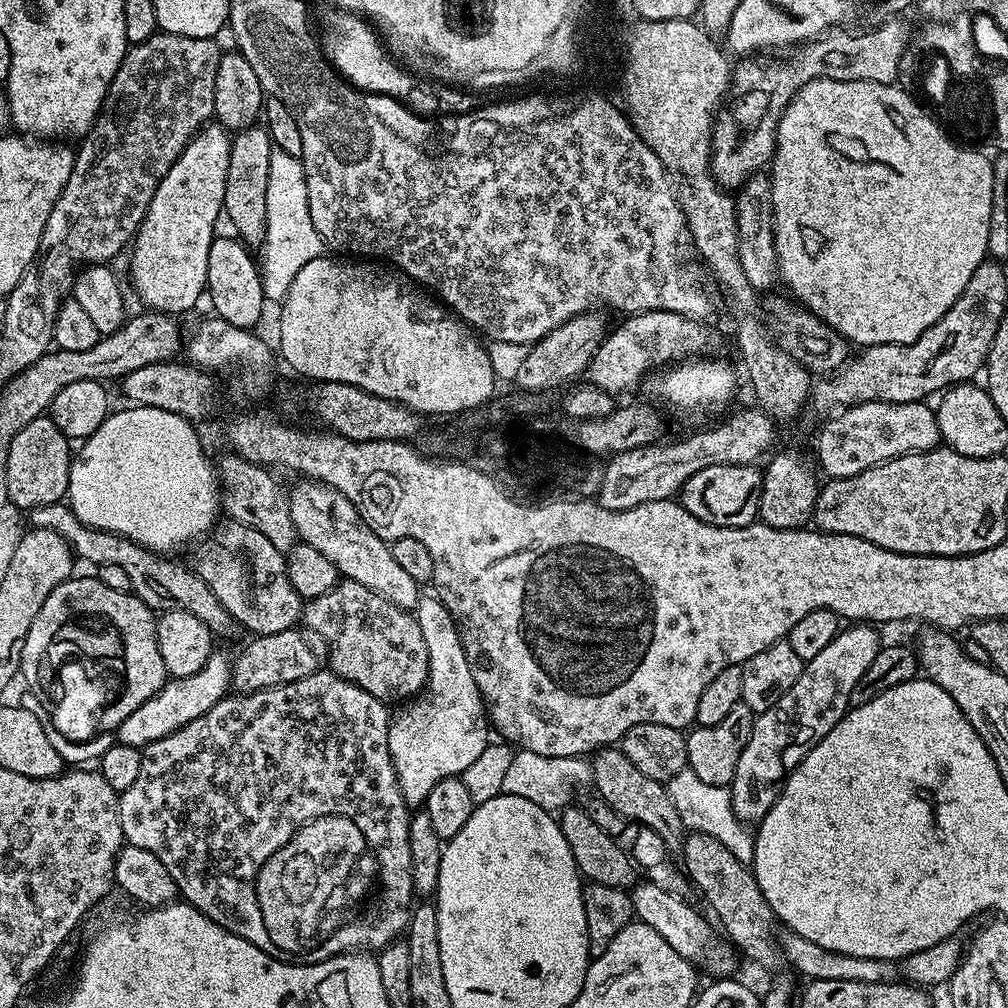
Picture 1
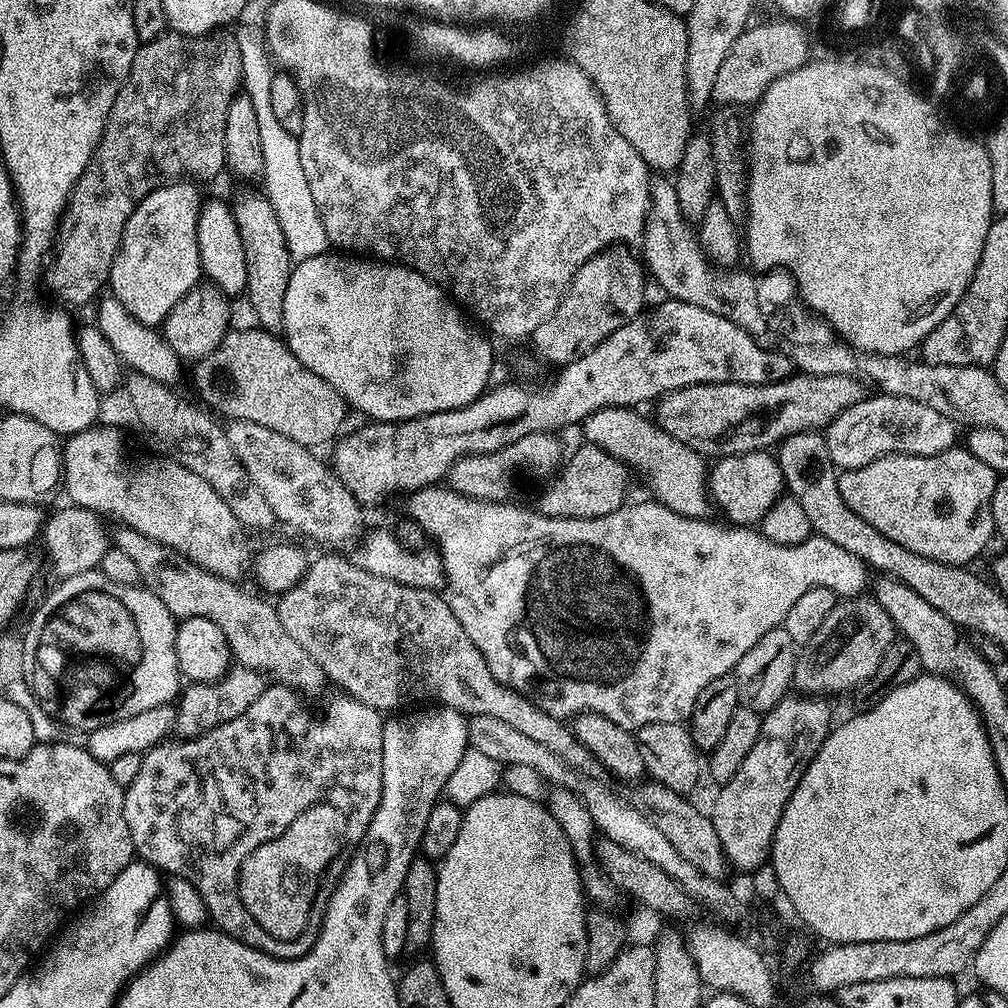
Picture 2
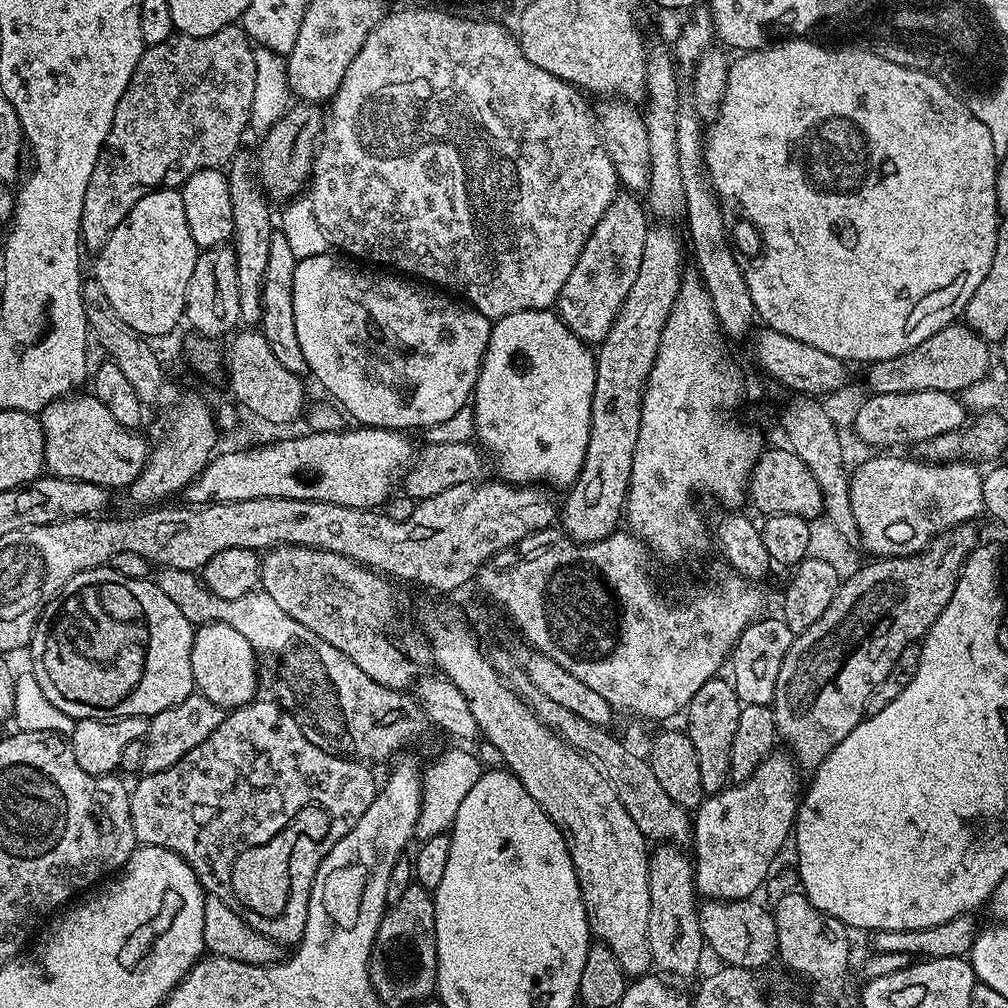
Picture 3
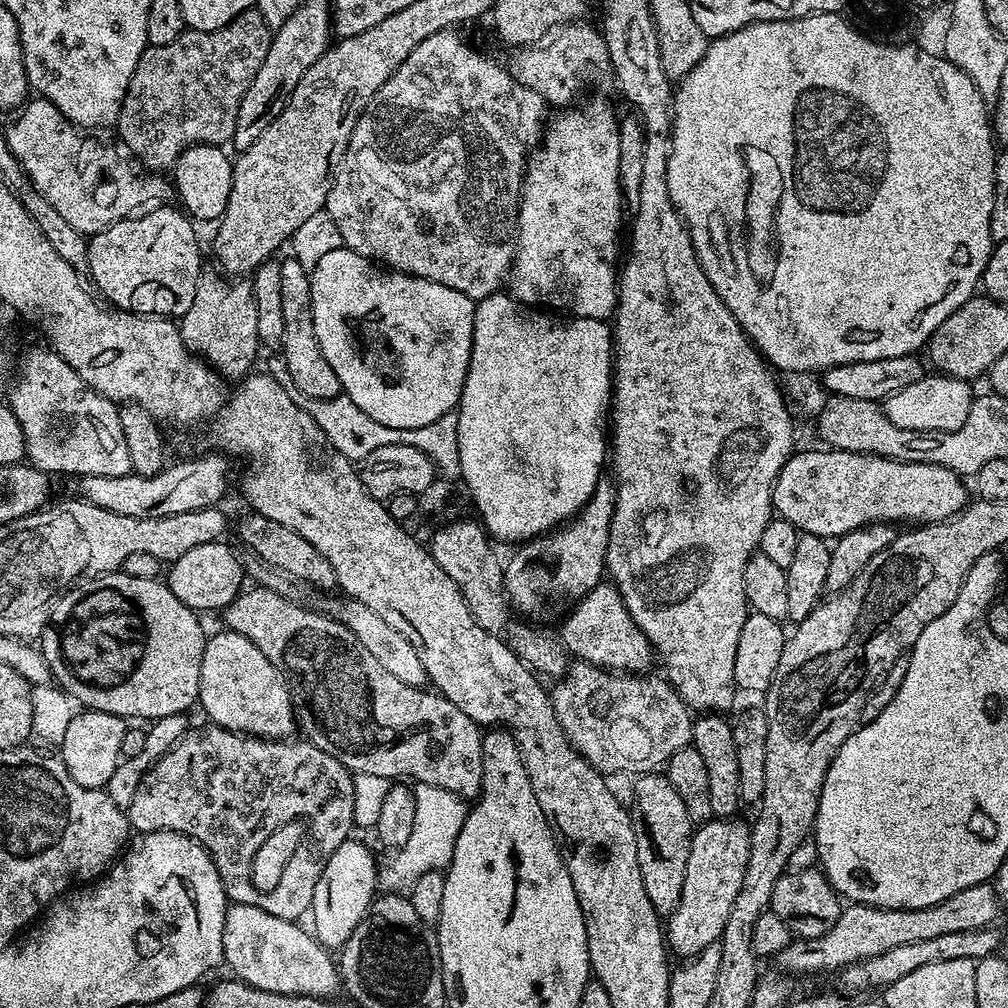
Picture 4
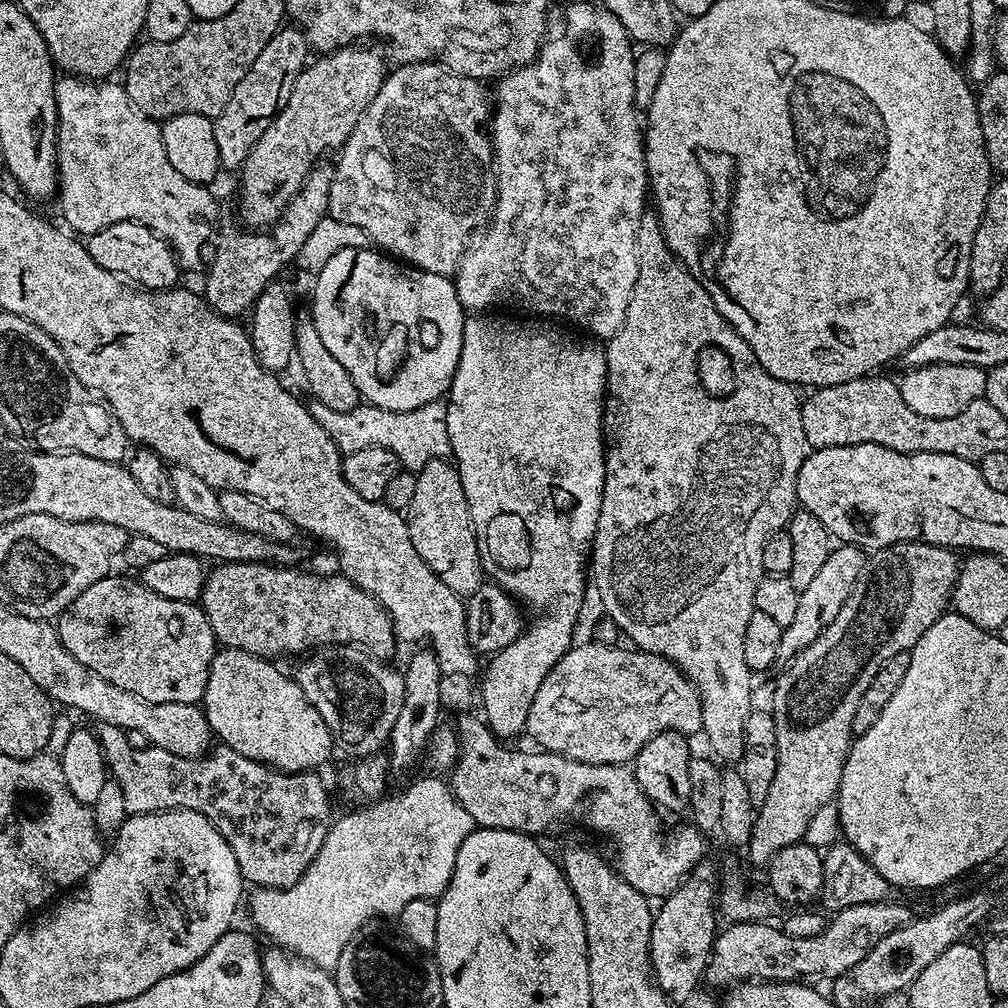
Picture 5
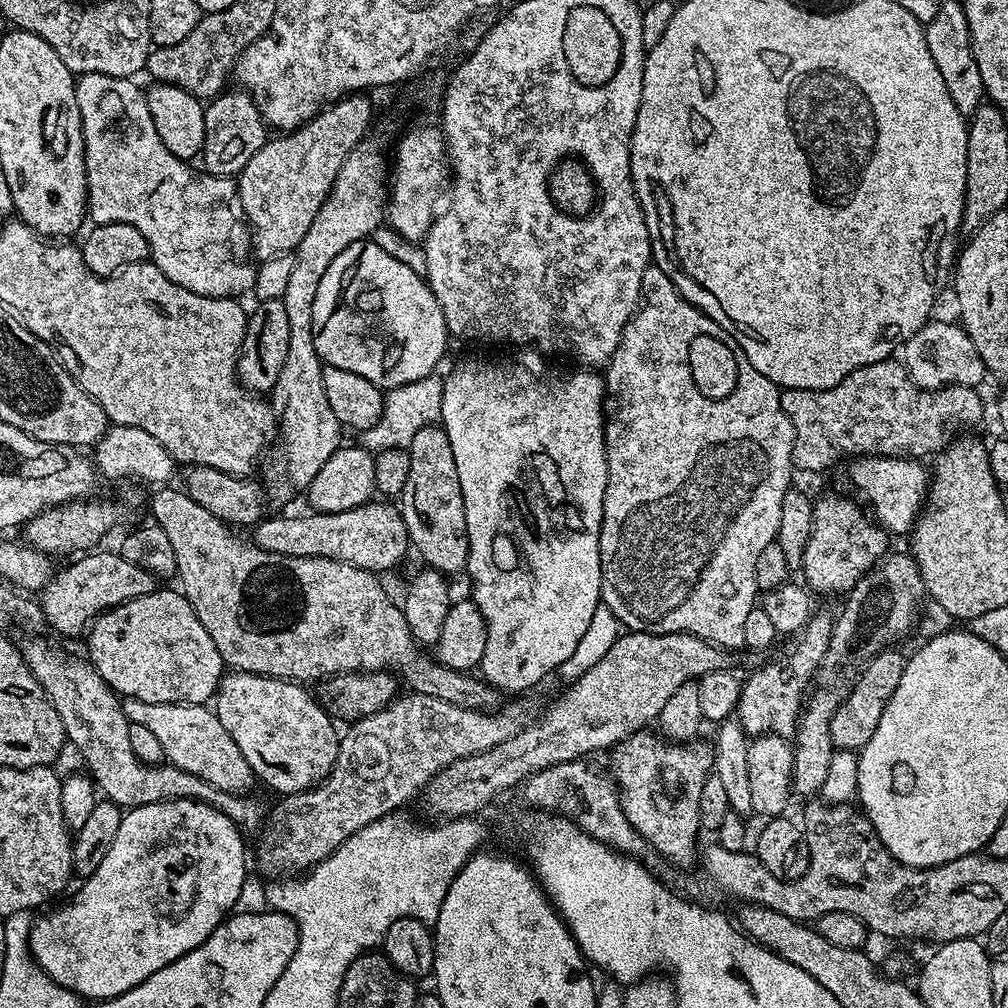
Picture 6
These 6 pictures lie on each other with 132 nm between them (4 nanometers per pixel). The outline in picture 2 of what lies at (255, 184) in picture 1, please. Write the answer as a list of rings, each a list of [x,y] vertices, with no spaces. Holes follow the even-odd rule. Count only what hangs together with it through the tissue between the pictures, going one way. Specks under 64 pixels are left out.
[[[256,186],[241,188],[244,189],[236,197],[231,197],[230,203],[246,255],[247,286],[244,296],[256,316],[255,323],[265,332],[278,334],[284,327],[284,302],[294,261],[286,246],[282,222],[278,222],[278,214],[274,214],[274,206],[270,206],[267,195]]]

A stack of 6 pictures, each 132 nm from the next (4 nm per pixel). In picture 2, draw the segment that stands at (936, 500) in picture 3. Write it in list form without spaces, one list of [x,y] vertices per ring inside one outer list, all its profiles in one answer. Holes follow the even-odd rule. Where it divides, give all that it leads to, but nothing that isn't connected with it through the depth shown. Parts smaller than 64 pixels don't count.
[[[957,446],[929,456],[901,452],[878,456],[866,466],[841,471],[837,482],[846,505],[855,514],[866,518],[866,522],[870,522],[874,530],[882,530],[882,534],[886,534],[890,542],[898,542],[898,546],[906,546],[906,550],[914,550],[914,554],[922,554],[922,558],[930,558],[943,564],[968,566],[994,540],[996,527],[992,517],[992,499],[997,479],[998,473],[986,466],[986,462],[974,458],[967,447]]]

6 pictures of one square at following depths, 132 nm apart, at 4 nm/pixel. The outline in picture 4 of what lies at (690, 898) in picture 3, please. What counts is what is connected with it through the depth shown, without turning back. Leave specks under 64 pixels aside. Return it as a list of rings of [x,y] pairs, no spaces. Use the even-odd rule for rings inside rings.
[[[646,772],[635,777],[636,780],[636,808],[644,819],[644,828],[652,839],[652,848],[656,852],[642,850],[638,854],[638,862],[642,870],[642,886],[646,890],[646,898],[654,906],[658,914],[670,914],[678,906],[682,894],[682,882],[686,878],[686,862],[690,858],[690,846],[692,845],[692,833],[694,825],[690,814],[686,814],[686,805],[678,795],[678,790],[668,781],[667,775],[656,772]]]

